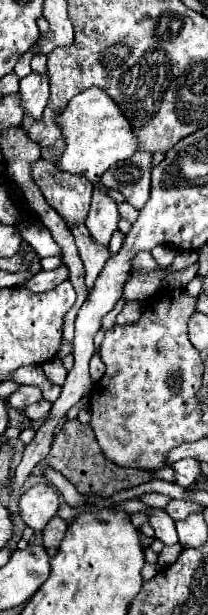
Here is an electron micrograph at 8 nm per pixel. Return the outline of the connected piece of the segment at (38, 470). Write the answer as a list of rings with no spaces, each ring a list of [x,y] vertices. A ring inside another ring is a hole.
[[[70,420],[70,422],[64,424],[64,428],[54,436],[50,454],[34,466],[32,474],[42,476],[46,468],[52,468],[52,470],[60,472],[84,496],[86,494],[98,494],[102,498],[110,498],[112,494],[116,494],[120,490],[126,490],[126,488],[132,488],[132,486],[138,486],[142,482],[152,480],[152,476],[148,472],[120,468],[120,466],[112,464],[110,460],[106,460],[104,454],[98,448],[98,444],[96,444],[96,438],[92,436],[92,428],[88,424],[80,424],[78,420]]]

